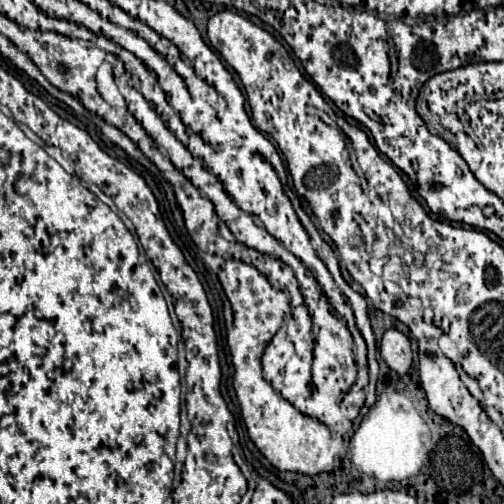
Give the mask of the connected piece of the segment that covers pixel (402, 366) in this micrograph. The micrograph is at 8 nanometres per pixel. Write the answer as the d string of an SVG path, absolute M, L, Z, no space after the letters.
M394 328L384 332L380 342L380 356L388 364L390 370L394 370L398 376L404 376L412 366L410 340Z

